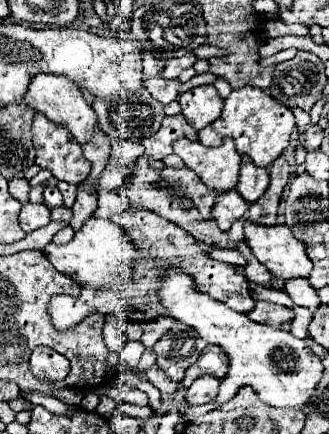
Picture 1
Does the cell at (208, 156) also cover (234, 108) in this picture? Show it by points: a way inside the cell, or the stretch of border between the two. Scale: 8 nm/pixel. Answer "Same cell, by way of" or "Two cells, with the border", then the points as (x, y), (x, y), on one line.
Two cells, with the border (198, 140), (207, 147), (218, 147), (222, 145), (223, 139), (233, 138), (236, 150), (240, 154)

